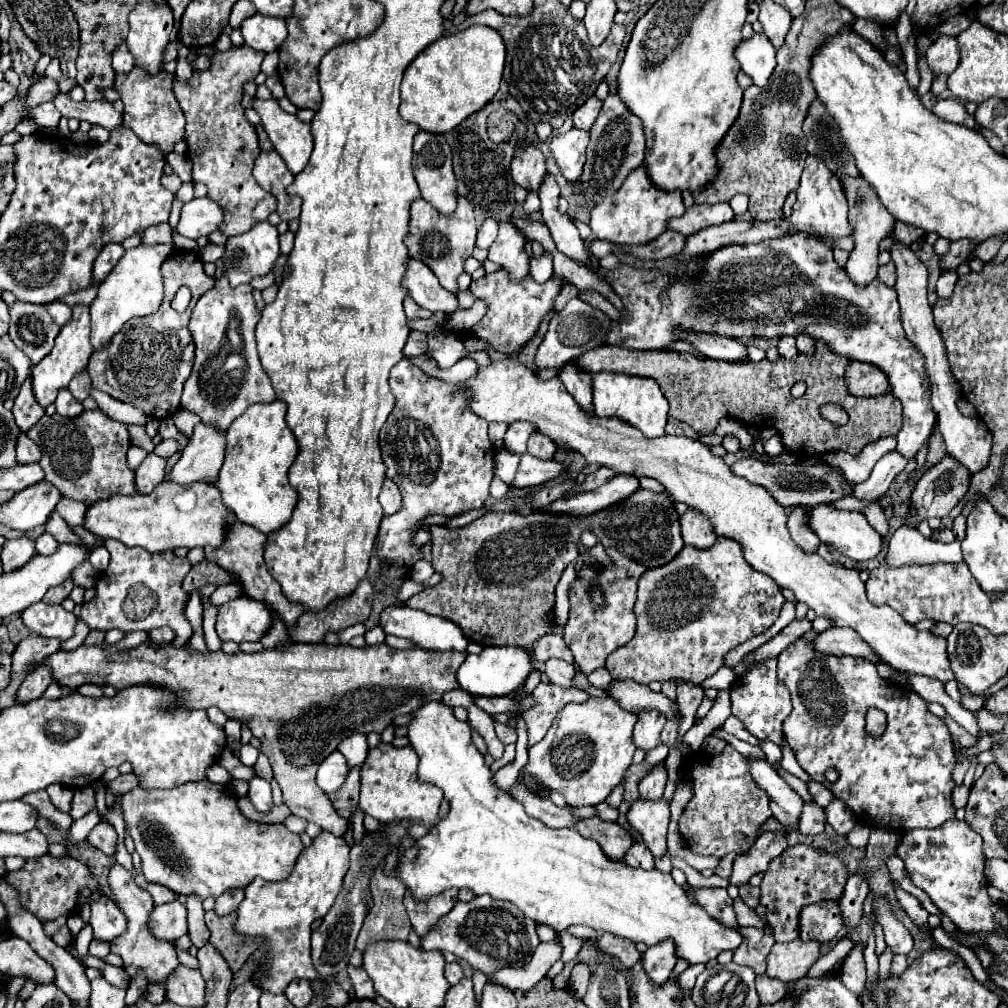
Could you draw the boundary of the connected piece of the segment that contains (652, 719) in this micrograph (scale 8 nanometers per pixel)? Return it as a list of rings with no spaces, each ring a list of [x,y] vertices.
[[[644,711],[644,715],[638,715],[638,723],[632,735],[636,749],[642,749],[644,753],[648,753],[654,747],[658,747],[664,725],[666,725],[666,719],[662,715],[656,715],[656,711]]]

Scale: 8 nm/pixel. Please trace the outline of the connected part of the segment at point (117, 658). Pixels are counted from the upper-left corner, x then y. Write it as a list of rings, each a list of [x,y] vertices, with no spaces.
[[[146,641],[140,647],[134,647],[130,651],[116,653],[114,657],[108,657],[104,647],[78,647],[76,651],[56,651],[50,655],[50,659],[42,661],[46,663],[52,673],[54,681],[60,685],[66,685],[70,689],[78,689],[80,685],[88,683],[110,683],[116,689],[136,685],[136,683],[154,683],[164,685],[172,689],[178,695],[178,703],[188,709],[208,709],[218,707],[226,717],[234,717],[240,723],[246,723],[252,729],[252,735],[262,741],[262,751],[268,755],[274,779],[278,781],[284,797],[284,805],[288,809],[310,821],[320,825],[322,829],[344,835],[348,821],[342,819],[334,805],[330,803],[328,795],[316,785],[316,769],[328,757],[332,751],[336,751],[336,745],[360,731],[364,735],[368,733],[382,733],[390,721],[394,721],[398,715],[410,715],[416,711],[416,707],[428,703],[428,701],[442,701],[442,695],[458,689],[456,671],[464,663],[466,653],[452,653],[452,651],[420,651],[420,649],[406,649],[406,651],[388,651],[386,655],[386,643],[374,645],[374,647],[362,647],[354,649],[350,645],[344,647],[332,647],[332,645],[300,645],[290,643],[288,647],[282,647],[280,651],[268,651],[262,653],[236,653],[228,655],[224,651],[218,653],[186,653],[184,649],[174,649],[170,643],[156,645],[154,641]]]

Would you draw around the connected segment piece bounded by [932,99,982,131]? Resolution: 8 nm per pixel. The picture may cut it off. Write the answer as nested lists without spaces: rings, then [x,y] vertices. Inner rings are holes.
[[[938,99],[938,103],[934,105],[932,109],[940,119],[944,121],[950,121],[950,123],[958,123],[958,125],[964,125],[964,127],[970,127],[970,129],[978,129],[982,131],[982,125],[976,123],[976,119],[972,115],[966,113],[964,105],[956,99]]]

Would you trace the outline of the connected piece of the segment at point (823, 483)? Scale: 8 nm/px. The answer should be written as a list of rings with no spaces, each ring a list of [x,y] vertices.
[[[746,457],[730,465],[730,471],[738,477],[744,477],[746,481],[764,487],[782,507],[794,507],[794,505],[808,505],[808,507],[818,507],[826,505],[830,501],[842,499],[852,493],[852,485],[842,485],[840,483],[840,471],[832,469],[828,465],[816,463],[816,461],[806,461],[802,465],[786,465],[786,463],[764,463],[758,457]]]

